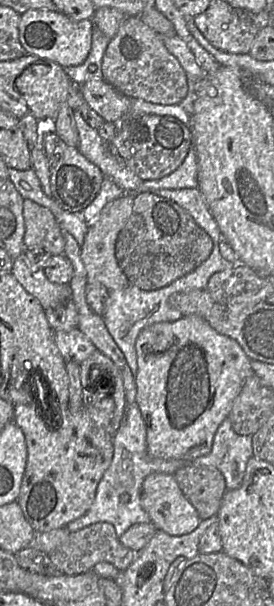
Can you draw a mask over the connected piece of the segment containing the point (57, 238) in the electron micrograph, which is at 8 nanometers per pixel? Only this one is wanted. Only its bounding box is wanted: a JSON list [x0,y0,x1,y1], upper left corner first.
[23,199,65,256]

